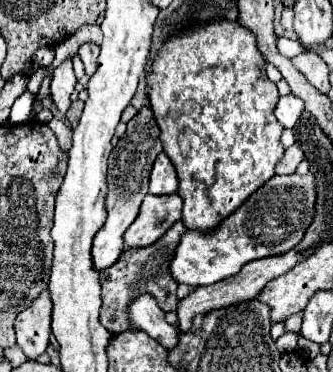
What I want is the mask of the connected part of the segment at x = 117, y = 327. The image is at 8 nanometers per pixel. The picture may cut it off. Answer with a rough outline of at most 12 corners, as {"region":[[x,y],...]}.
{"region":[[177,222],[149,248],[133,248],[101,272],[101,324],[125,332],[127,302],[149,292],[177,306],[169,260]]}

